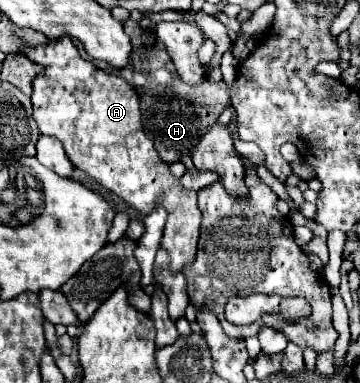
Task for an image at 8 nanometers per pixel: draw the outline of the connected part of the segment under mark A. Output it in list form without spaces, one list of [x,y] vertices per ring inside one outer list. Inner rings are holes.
[[[69,36],[48,45],[26,47],[26,57],[42,65],[42,73],[34,79],[34,119],[42,135],[56,137],[72,161],[90,179],[118,195],[140,215],[152,213],[156,203],[164,203],[168,209],[168,221],[160,247],[170,251],[174,265],[170,273],[180,273],[198,249],[200,235],[200,209],[196,195],[186,191],[180,181],[170,173],[170,167],[160,161],[152,141],[142,131],[142,115],[138,107],[138,95],[122,77],[98,71],[90,61],[82,59]],[[194,251],[194,253],[188,253]]]

